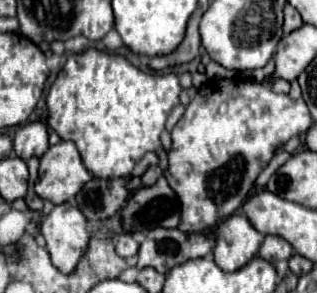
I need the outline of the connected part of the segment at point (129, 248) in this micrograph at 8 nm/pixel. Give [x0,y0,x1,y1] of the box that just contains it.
[117,234,139,258]

